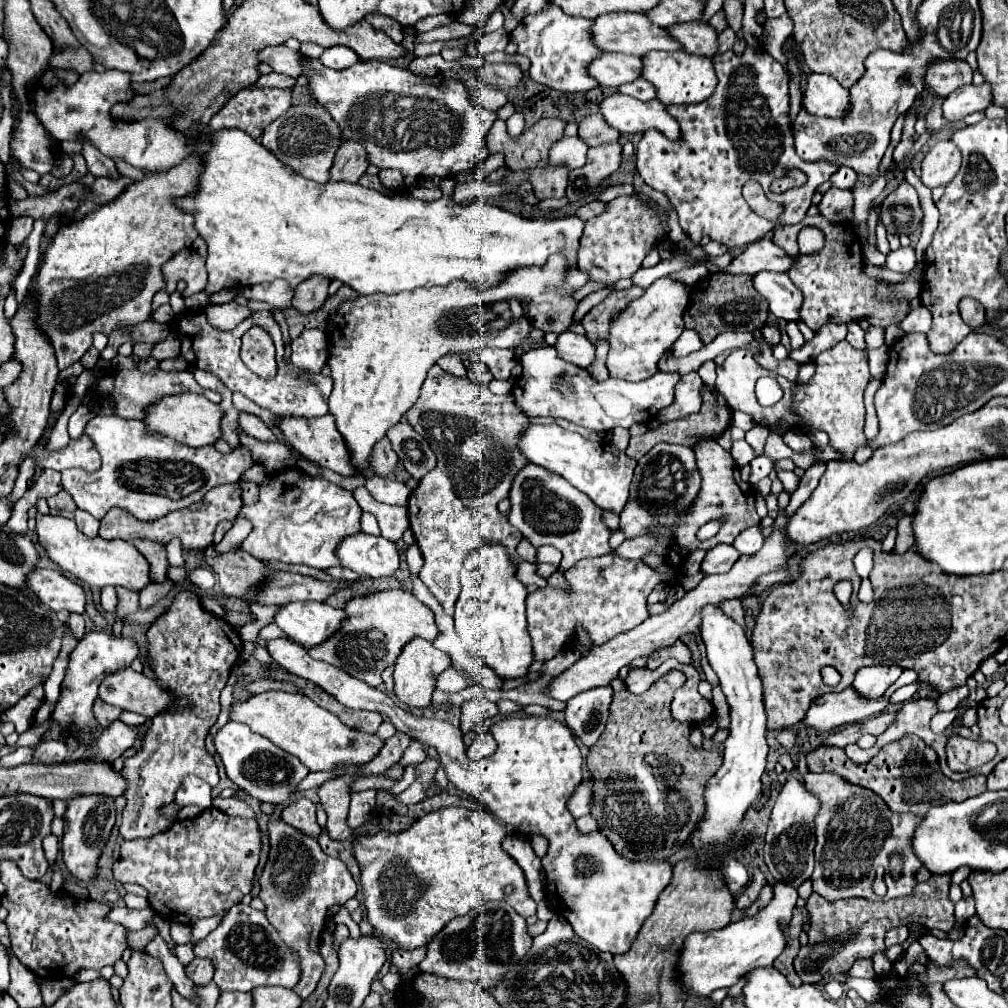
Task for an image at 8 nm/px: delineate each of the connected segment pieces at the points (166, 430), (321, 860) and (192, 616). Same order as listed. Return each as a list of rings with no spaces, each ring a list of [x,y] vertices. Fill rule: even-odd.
[[[175,394],[169,398],[163,398],[153,410],[149,410],[149,418],[145,418],[145,426],[149,430],[157,430],[169,438],[175,438],[179,442],[185,442],[189,446],[211,446],[221,438],[221,418],[225,412],[219,404],[209,402],[201,394]]]
[[[281,820],[269,822],[269,840],[271,852],[267,866],[261,874],[261,894],[259,898],[265,904],[265,914],[269,922],[279,930],[281,938],[299,954],[301,958],[301,980],[293,988],[295,994],[307,998],[325,968],[325,962],[319,954],[319,938],[327,924],[327,910],[333,904],[345,904],[355,896],[357,884],[351,878],[347,866],[339,858],[331,858],[323,854],[319,842],[315,838],[305,838],[299,830],[285,826]]]
[[[181,592],[167,614],[159,616],[153,626],[147,632],[149,638],[149,650],[151,650],[151,668],[161,684],[167,684],[167,690],[177,696],[187,696],[191,700],[189,710],[177,710],[177,714],[159,714],[157,718],[151,720],[151,730],[143,738],[143,748],[133,756],[125,760],[125,766],[121,774],[125,774],[125,780],[129,782],[129,790],[125,792],[127,806],[123,810],[123,822],[119,828],[119,836],[123,840],[135,840],[135,838],[151,838],[158,833],[168,830],[174,823],[173,817],[167,817],[159,810],[165,804],[171,804],[177,792],[177,786],[181,784],[181,778],[187,774],[195,774],[215,786],[219,782],[217,776],[217,764],[213,756],[205,748],[205,738],[209,734],[209,728],[215,724],[219,716],[219,694],[225,688],[229,680],[229,672],[233,664],[239,660],[241,654],[241,636],[239,632],[229,626],[225,620],[211,616],[205,612],[199,604],[199,596],[191,592]]]

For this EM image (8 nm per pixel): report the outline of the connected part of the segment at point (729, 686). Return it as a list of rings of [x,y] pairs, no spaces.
[[[705,606],[701,610],[701,640],[707,650],[707,660],[721,680],[721,690],[731,708],[729,736],[723,742],[725,760],[719,772],[709,780],[705,790],[705,816],[695,832],[691,844],[697,854],[707,854],[717,848],[727,848],[731,834],[737,830],[745,810],[755,802],[761,792],[761,774],[765,770],[765,758],[769,752],[767,744],[767,714],[763,706],[763,684],[753,660],[753,648],[743,628],[723,614],[717,606]]]

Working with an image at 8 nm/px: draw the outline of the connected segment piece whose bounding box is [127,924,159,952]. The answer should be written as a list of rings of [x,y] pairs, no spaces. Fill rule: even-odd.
[[[151,924],[151,928],[145,928],[145,930],[139,930],[139,932],[129,932],[127,936],[127,942],[129,942],[129,948],[131,950],[145,950],[145,946],[159,934],[159,928],[155,924]]]

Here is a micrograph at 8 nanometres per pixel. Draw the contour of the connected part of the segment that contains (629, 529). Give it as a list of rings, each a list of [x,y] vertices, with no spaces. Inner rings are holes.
[[[657,444],[637,462],[635,476],[631,482],[631,494],[629,494],[629,506],[621,512],[621,524],[619,530],[627,536],[641,536],[647,534],[647,528],[653,522],[659,524],[673,524],[683,510],[687,510],[693,502],[693,496],[697,496],[697,490],[701,486],[701,476],[695,466],[695,454],[693,448],[679,446],[679,444]]]

